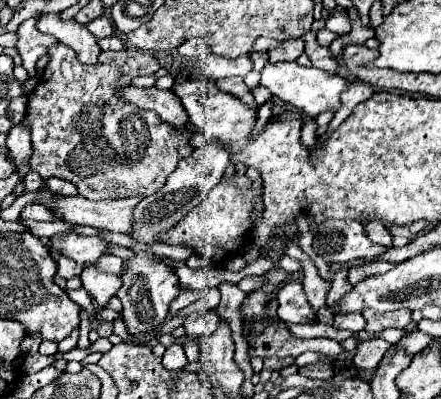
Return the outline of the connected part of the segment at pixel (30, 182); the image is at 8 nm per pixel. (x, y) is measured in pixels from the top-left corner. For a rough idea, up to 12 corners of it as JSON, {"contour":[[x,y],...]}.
{"contour":[[31,170],[23,178],[25,192],[43,186],[43,178]]}

